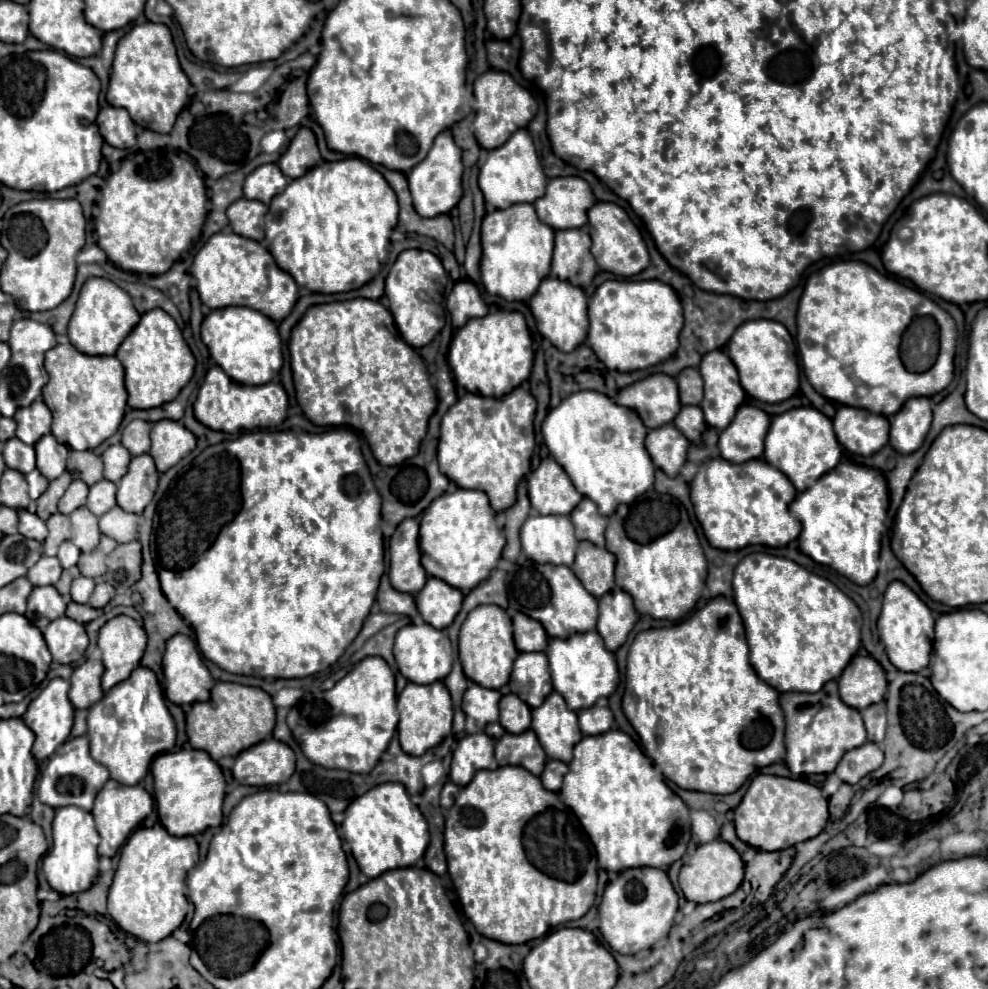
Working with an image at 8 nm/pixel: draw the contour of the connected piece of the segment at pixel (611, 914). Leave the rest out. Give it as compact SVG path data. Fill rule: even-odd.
M630 868L618 874L604 890L600 914L600 932L612 950L620 954L636 954L640 950L652 948L656 942L664 940L674 924L678 912L678 896L672 888L664 870L658 868Z

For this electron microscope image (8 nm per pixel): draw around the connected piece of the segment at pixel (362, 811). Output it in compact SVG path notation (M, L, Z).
M386 782L386 784L378 784L372 790L368 790L364 796L356 798L348 808L346 808L346 818L340 826L344 840L350 844L352 856L356 858L360 870L368 876L368 878L376 878L386 870L394 870L394 868L408 868L414 866L422 856L424 850L428 846L428 824L424 820L424 816L420 814L418 806L410 802L406 790L402 784L394 784L394 782Z

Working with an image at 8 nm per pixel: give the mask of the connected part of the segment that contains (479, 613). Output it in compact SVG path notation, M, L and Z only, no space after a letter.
M478 606L470 612L460 628L460 662L466 678L484 688L502 688L510 680L510 668L518 656L518 650L512 640L512 620L498 606Z

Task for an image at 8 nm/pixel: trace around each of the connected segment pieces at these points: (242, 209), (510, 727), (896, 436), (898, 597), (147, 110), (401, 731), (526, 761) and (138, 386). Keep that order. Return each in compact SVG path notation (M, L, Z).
M240 198L234 204L230 204L226 214L228 214L232 230L238 236L246 236L256 242L260 242L264 238L264 228L258 228L266 214L266 206L262 202Z
M506 694L500 700L500 724L506 732L524 732L530 728L530 706L514 694Z
M910 398L900 412L894 414L890 426L890 446L898 454L916 452L932 424L932 402L930 398Z
M892 582L884 594L882 612L878 618L880 640L886 648L890 662L902 672L920 672L928 666L932 654L932 638L934 638L934 616L930 608L904 584Z
M138 24L120 38L110 72L106 100L116 108L126 108L134 124L160 134L170 132L176 116L186 106L188 88L190 82L178 64L170 30L164 24Z
M410 682L398 696L398 738L406 754L422 756L426 750L438 746L446 736L451 734L454 708L450 692L442 682L434 684L414 684Z
M528 730L524 734L504 734L496 742L496 760L500 766L514 764L526 768L534 776L540 776L546 764L546 754L534 732Z
M160 308L142 314L140 322L120 344L116 358L126 370L126 390L130 408L156 408L172 402L194 374L194 356L186 346L176 322Z

